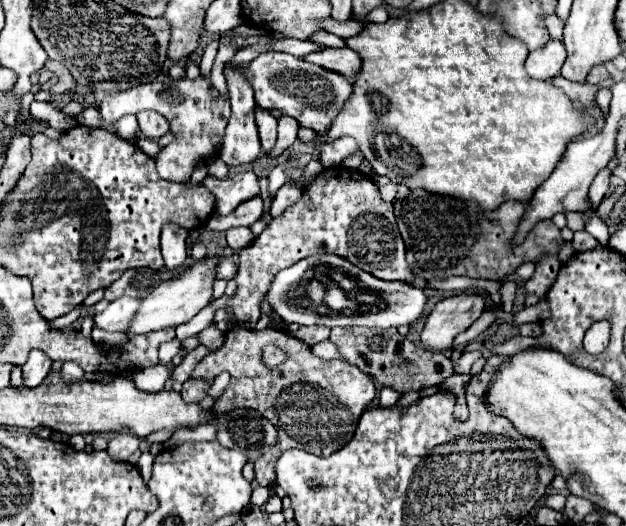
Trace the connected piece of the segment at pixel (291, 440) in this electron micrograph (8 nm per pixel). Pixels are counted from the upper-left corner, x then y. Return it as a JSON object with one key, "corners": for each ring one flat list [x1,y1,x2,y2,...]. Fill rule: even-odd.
{"corners":[[234,326,226,332,224,344,198,362,192,378,214,380,214,376,222,370,230,372,230,384,218,398,220,402,212,406,214,412,254,408,278,428,278,444,254,464,256,482,262,486,272,484,272,460,276,460,284,450,302,448,316,456,330,456,344,448,352,440,362,412,376,396,372,378,360,372,360,368,338,358,330,362,320,360,310,352,308,344,294,338,286,330,270,326,264,330],[268,344,274,344,286,352,286,360,274,370,268,368,262,358,262,350]]}

